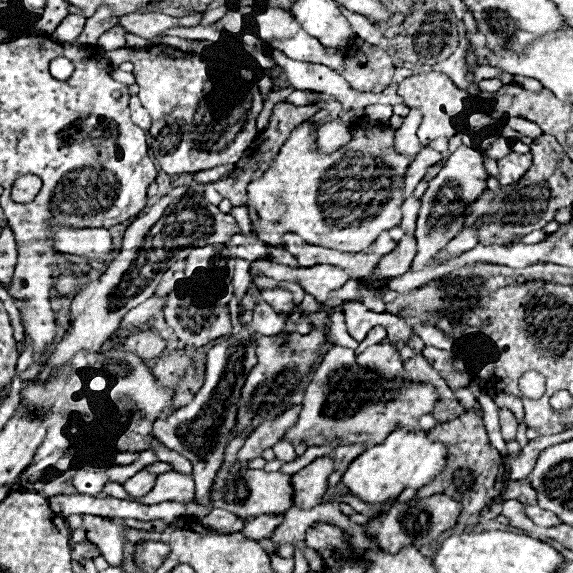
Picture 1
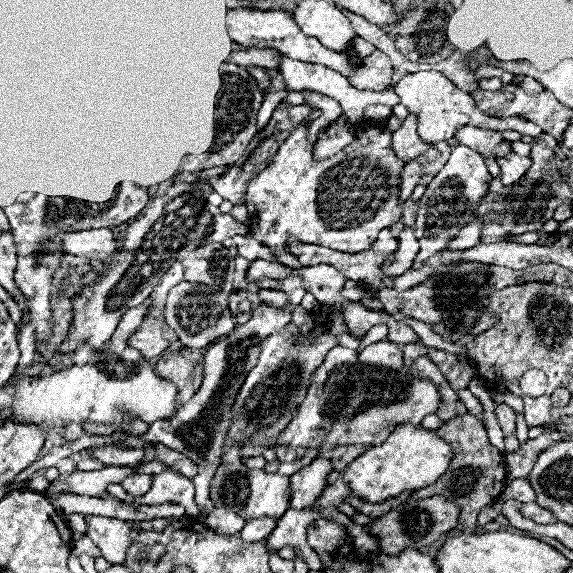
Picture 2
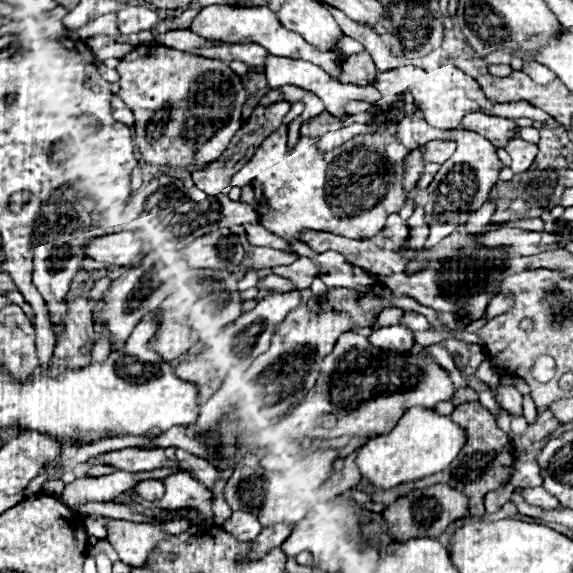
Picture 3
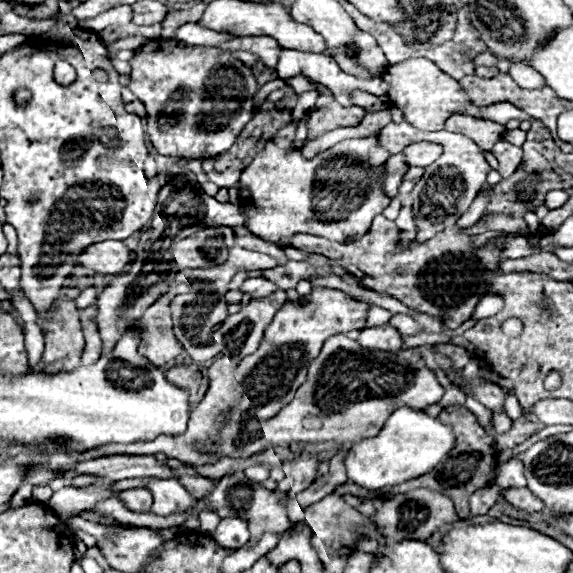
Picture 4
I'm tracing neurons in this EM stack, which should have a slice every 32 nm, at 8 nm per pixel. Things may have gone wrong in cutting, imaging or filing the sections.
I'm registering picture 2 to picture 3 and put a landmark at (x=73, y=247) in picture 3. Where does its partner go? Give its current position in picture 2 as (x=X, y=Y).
(x=56, y=243)

